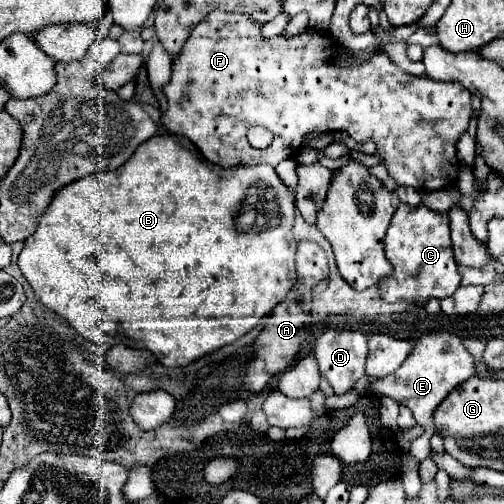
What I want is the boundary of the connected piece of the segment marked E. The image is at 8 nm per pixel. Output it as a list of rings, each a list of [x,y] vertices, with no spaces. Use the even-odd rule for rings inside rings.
[[[432,333],[432,335],[420,337],[414,343],[414,349],[406,357],[406,361],[398,367],[398,371],[380,379],[380,381],[374,381],[370,385],[370,391],[376,395],[392,397],[398,405],[408,407],[417,424],[426,427],[424,435],[412,442],[410,447],[411,455],[414,455],[420,462],[428,457],[431,451],[430,439],[434,430],[432,413],[434,413],[436,405],[440,405],[440,401],[458,383],[470,379],[474,373],[476,373],[474,357],[464,349],[460,337],[456,337],[452,333]]]

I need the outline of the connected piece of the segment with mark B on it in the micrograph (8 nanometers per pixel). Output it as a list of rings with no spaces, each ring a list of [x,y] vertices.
[[[160,133],[144,141],[132,157],[114,171],[98,171],[94,175],[86,175],[68,183],[66,187],[58,189],[46,207],[42,219],[38,221],[36,231],[24,241],[24,249],[20,251],[18,265],[32,285],[36,297],[52,311],[62,315],[70,325],[92,343],[108,343],[108,345],[126,345],[126,347],[140,347],[152,351],[152,355],[164,367],[184,367],[198,357],[220,349],[224,345],[234,343],[252,328],[256,327],[260,318],[268,315],[278,303],[286,299],[292,285],[296,283],[296,241],[292,237],[294,225],[294,193],[282,183],[276,169],[272,165],[236,165],[236,167],[220,167],[212,165],[204,159],[204,155],[186,145],[190,143],[188,137],[176,133]]]

